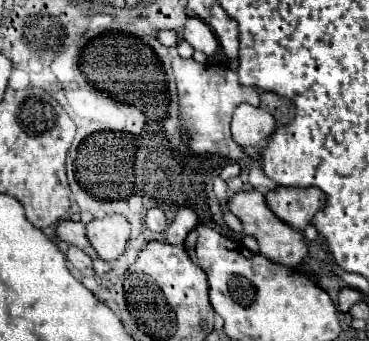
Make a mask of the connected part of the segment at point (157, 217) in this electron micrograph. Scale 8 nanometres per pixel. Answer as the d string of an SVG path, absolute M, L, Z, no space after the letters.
M150 209L146 215L146 225L152 231L166 231L166 215L162 209Z

